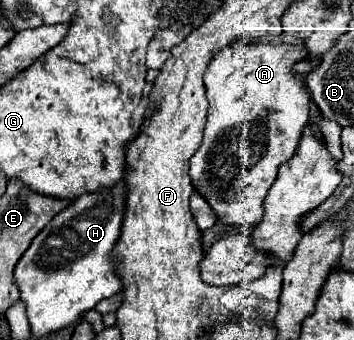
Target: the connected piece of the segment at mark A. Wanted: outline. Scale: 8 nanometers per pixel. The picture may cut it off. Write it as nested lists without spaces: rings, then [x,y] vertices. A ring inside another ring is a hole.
[[[247,35],[235,39],[207,65],[203,75],[207,87],[209,115],[205,123],[203,143],[197,153],[191,157],[191,181],[193,187],[207,199],[207,203],[217,211],[217,217],[225,225],[249,225],[255,227],[263,217],[263,201],[267,197],[269,187],[277,179],[277,169],[281,163],[289,161],[295,155],[299,137],[303,127],[309,121],[309,89],[305,81],[295,73],[295,63],[303,61],[307,55],[307,47],[303,39],[281,35],[263,35],[257,39],[249,39]]]

